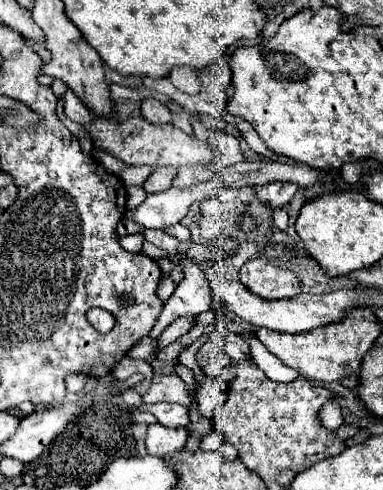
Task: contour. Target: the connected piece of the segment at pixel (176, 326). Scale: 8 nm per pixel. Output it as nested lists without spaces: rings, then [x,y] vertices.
[[[187,315],[187,317],[177,317],[171,325],[167,325],[163,329],[163,333],[159,335],[159,349],[163,349],[165,345],[177,341],[179,337],[183,337],[183,333],[189,333],[189,329],[195,325],[195,315]]]

